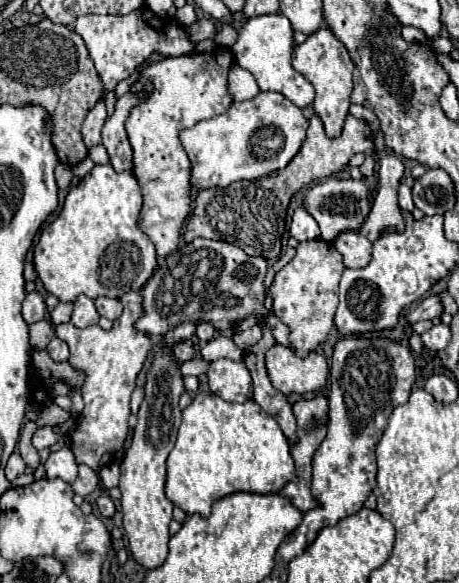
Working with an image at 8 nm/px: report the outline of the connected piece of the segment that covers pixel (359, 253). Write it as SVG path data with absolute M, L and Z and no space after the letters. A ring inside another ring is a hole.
M342 232L334 246L344 256L344 266L348 268L364 268L372 258L372 244L358 232Z

